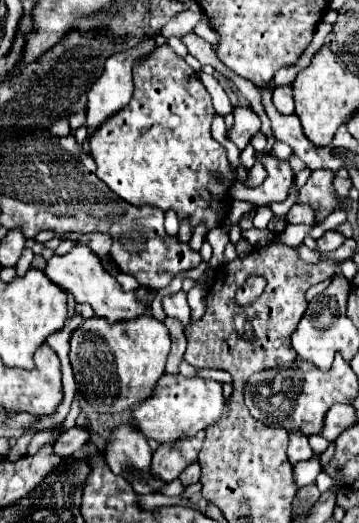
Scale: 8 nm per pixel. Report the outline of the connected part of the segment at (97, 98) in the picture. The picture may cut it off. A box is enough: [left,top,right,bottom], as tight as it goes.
[87,37,155,133]

